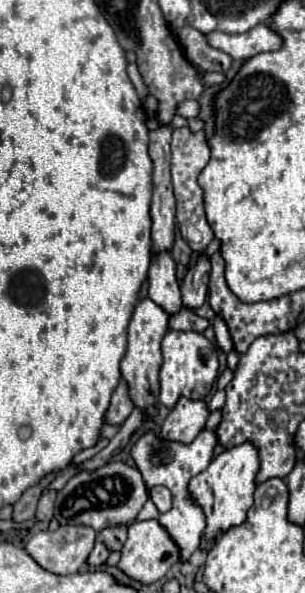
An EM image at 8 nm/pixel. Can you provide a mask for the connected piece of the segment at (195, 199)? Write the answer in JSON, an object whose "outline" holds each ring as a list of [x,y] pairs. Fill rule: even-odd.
{"outline":[[[177,128],[173,130],[171,140],[171,174],[173,174],[173,186],[175,186],[175,198],[177,198],[177,222],[181,228],[181,234],[185,236],[187,244],[193,250],[203,250],[213,240],[213,230],[205,220],[203,212],[203,190],[197,184],[199,170],[209,162],[209,146],[203,136],[203,132],[191,134],[189,128]]]}

